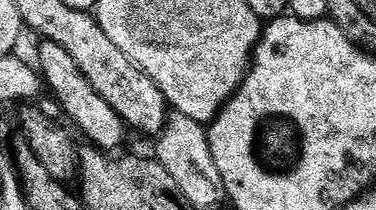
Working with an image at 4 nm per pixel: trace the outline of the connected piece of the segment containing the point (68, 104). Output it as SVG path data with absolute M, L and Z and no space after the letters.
M47 41L39 45L41 47L36 51L35 62L38 64L38 70L47 90L48 87L52 90L53 97L60 102L61 109L68 114L67 122L73 128L76 126L88 138L85 140L91 146L98 147L101 151L115 152L117 150L115 147L120 147L124 143L126 124L122 121L122 117L118 117L118 113L114 113L114 109L106 105L106 101L98 97L98 93L94 93L90 81L86 81L86 73L82 73L82 69L74 65L74 57L70 57L70 53L62 49L62 45L54 45Z

